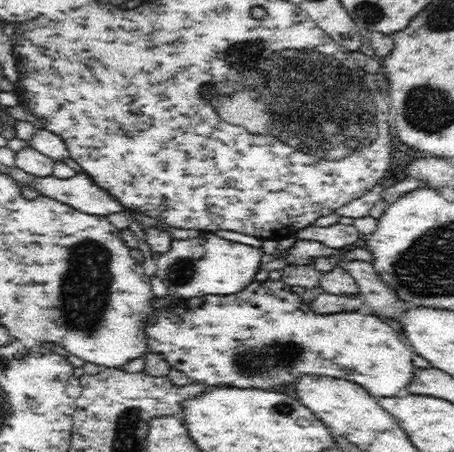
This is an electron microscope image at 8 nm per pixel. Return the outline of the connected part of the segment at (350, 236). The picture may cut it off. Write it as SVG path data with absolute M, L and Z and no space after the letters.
M337 222L330 227L306 227L295 234L297 240L313 240L323 243L326 247L341 250L353 247L360 235L354 225L342 225Z

